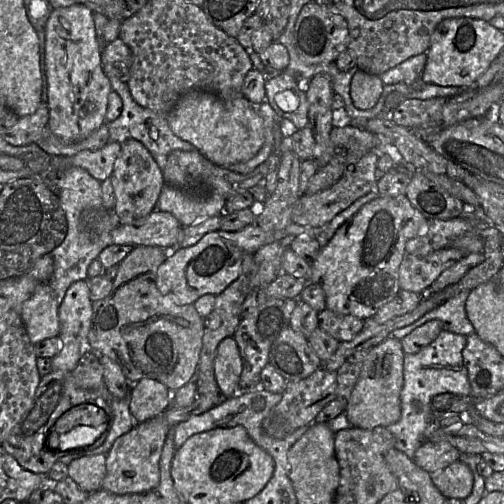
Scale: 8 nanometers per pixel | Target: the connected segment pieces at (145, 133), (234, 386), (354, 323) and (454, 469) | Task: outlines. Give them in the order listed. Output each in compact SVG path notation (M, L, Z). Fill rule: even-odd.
M116 77L108 78L112 91L119 94L122 100L122 110L120 116L112 122L106 123L109 129L109 142L118 142L121 144L129 138L133 138L149 151L152 158L162 170L167 161L168 155L174 150L194 151L197 150L192 144L180 139L170 129L167 116L158 114L148 108L137 104L129 91L128 85L121 82Z
M233 337L224 338L218 345L214 372L217 385L223 397L239 396L239 378L243 362L239 348Z
M328 308L318 313L319 327L339 342L352 340L361 332L365 321L352 315L340 315Z
M457 460L434 473L431 480L438 490L450 501L467 498L473 489L473 474L468 465Z

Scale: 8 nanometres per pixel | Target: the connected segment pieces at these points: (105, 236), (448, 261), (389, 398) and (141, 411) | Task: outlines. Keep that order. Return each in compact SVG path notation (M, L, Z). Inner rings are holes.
M68 167L63 171L49 172L47 176L48 185L53 189L58 197L63 209L67 223L67 233L63 242L51 251L54 262L54 271L48 281L55 294L57 303L60 304L69 286L80 280L87 280L87 269L89 264L97 259L99 253L112 244L111 232L120 224L117 216L112 210L107 210L102 204L100 181L94 179L86 170L79 167Z
M451 247L434 251L425 257L405 254L399 268L399 286L402 290L428 294L440 274L464 256L463 251Z
M393 336L369 350L345 409L346 417L354 427L387 427L401 418L400 393L404 385L404 355L401 340Z
M142 378L130 390L129 410L132 417L142 423L164 414L170 407L171 394L161 382Z

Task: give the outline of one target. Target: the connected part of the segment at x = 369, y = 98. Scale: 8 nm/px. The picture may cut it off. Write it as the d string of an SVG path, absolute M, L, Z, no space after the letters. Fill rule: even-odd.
M359 70L351 80L350 95L358 109L369 110L377 104L383 89L380 76Z

